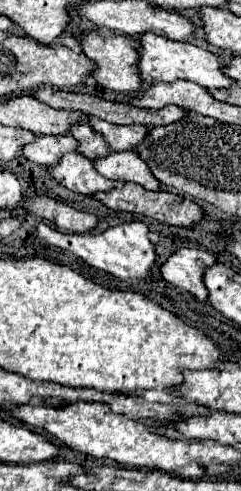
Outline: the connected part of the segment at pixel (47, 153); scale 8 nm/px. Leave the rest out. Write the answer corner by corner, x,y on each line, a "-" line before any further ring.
70,134
66,136
36,136
36,140
28,146
24,146
22,154
36,164
42,166
54,166
60,156
68,154
68,152
76,152
78,148
78,140
74,140

